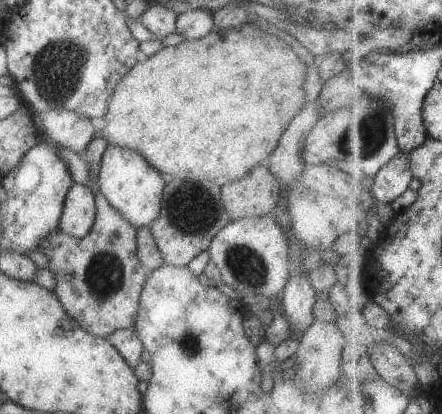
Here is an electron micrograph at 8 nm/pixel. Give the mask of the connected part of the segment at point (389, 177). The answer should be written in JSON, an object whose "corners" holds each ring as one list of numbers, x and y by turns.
{"corners":[[406,152,392,158,369,181,373,195,380,201,391,204,398,196,402,196,410,188,414,177,413,167]]}

